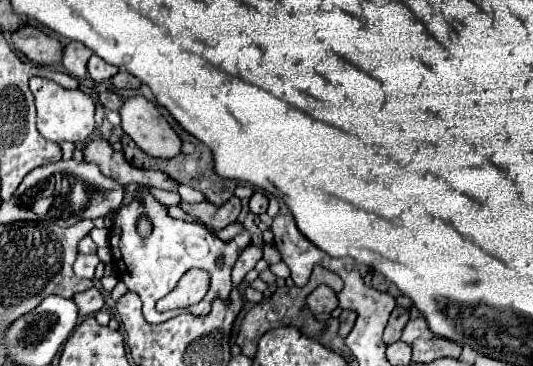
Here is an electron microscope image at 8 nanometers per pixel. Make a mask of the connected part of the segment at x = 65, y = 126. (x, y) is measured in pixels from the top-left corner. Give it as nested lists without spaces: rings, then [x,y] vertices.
[[[33,77],[29,79],[29,89],[35,97],[35,107],[37,107],[37,129],[39,133],[49,139],[49,141],[71,141],[71,143],[81,143],[87,141],[89,135],[95,129],[95,103],[91,97],[79,89],[69,91],[57,85],[51,79],[41,79]]]

